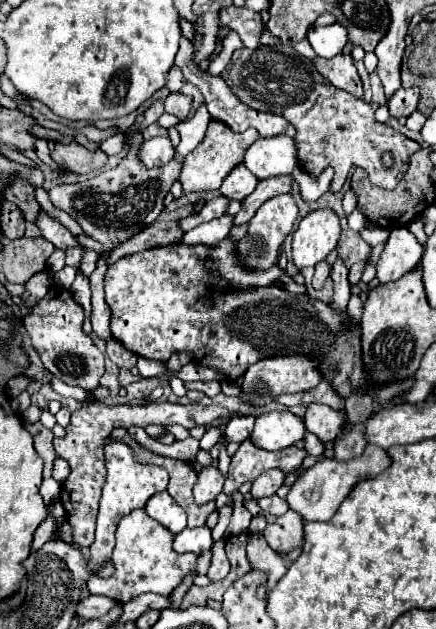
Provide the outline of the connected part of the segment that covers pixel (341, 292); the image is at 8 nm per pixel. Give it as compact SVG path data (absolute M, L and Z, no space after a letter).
M337 258L337 262L333 264L333 300L331 300L331 308L339 314L347 312L347 302L349 302L349 294L351 294L351 284L347 280L347 268L343 264L341 258Z

